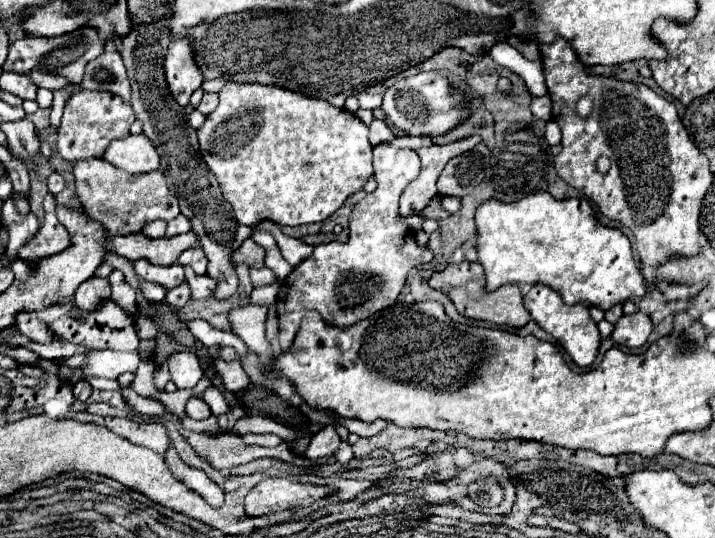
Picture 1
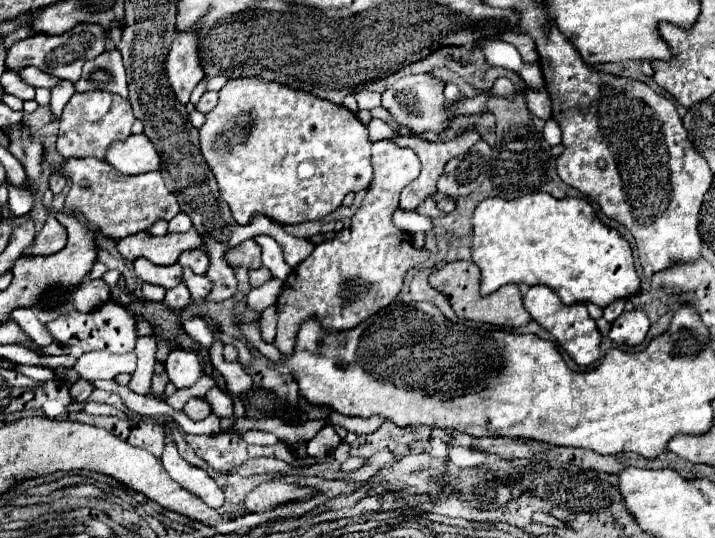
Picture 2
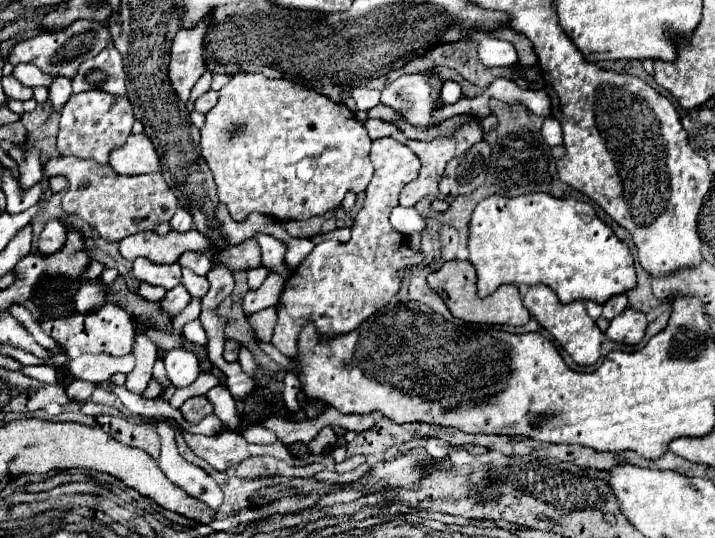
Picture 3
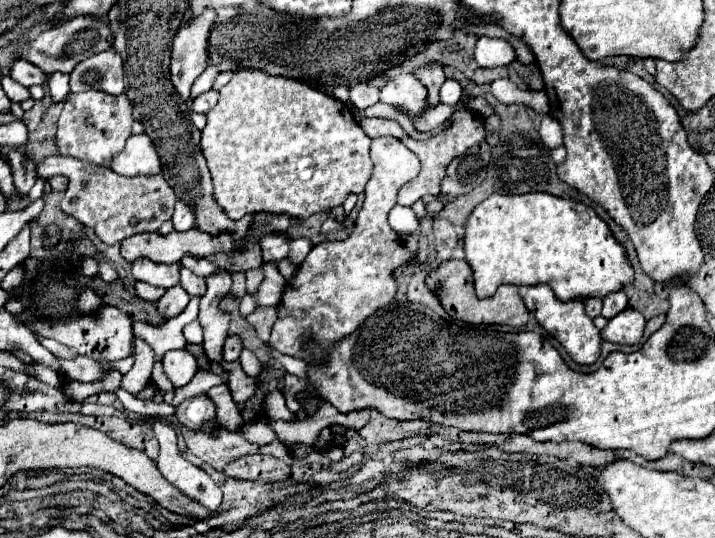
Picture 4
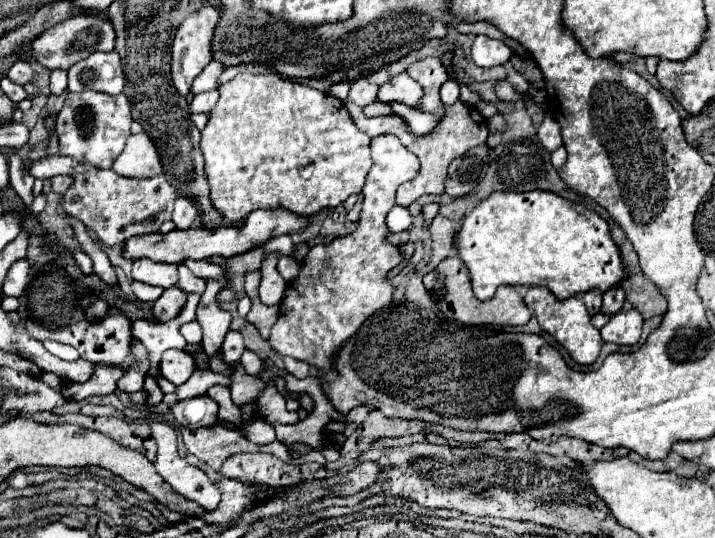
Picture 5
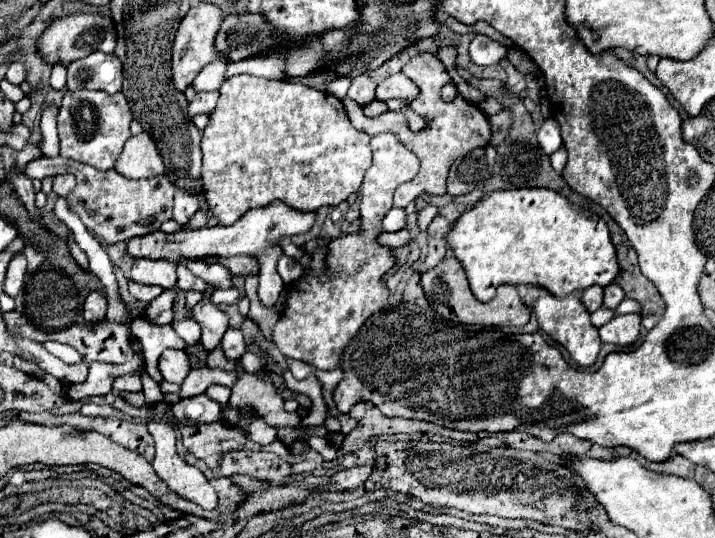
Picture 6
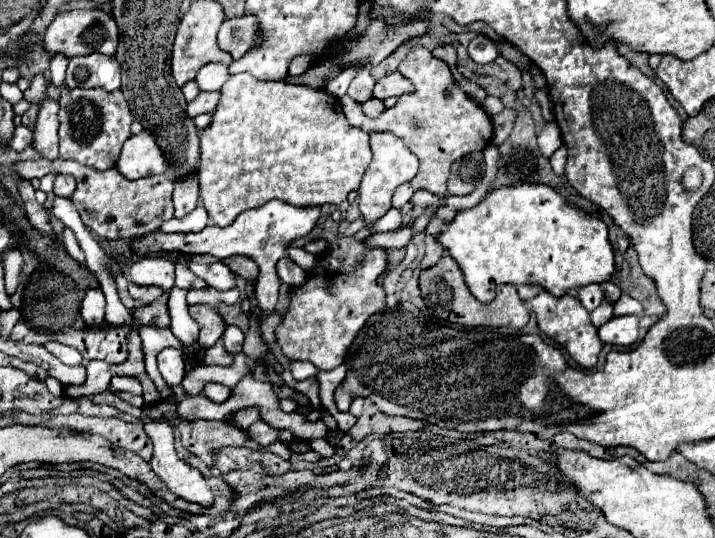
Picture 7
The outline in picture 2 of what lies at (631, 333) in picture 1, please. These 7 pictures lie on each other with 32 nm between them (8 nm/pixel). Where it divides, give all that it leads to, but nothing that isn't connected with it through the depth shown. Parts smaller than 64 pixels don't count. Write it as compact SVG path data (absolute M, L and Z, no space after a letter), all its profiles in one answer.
M632 310L632 312L624 312L612 324L612 330L610 330L608 338L618 342L618 344L640 346L644 342L644 338L648 336L648 330L650 330L648 316L640 310Z

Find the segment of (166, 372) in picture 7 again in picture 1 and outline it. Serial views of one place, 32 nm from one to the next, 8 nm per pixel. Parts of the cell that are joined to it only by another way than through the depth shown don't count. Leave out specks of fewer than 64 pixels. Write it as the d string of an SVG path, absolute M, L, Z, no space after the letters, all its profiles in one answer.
M176 352L168 358L168 362L170 362L172 382L178 388L194 388L204 376L198 358L190 352Z

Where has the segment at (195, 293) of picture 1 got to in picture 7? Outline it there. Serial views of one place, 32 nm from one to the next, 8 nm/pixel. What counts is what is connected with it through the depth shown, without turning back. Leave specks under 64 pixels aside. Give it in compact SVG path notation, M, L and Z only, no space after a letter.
M184 260L176 262L176 286L190 290L190 288L206 288L204 280L200 280L196 274L188 270L188 264Z

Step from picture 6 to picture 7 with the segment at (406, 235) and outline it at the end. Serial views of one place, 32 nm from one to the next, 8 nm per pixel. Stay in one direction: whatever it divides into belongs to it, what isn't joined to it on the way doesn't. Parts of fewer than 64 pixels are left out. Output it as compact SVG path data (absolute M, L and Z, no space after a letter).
M400 228L396 232L384 232L384 234L374 234L366 240L366 244L376 246L376 248L404 248L410 238L413 237L410 228Z

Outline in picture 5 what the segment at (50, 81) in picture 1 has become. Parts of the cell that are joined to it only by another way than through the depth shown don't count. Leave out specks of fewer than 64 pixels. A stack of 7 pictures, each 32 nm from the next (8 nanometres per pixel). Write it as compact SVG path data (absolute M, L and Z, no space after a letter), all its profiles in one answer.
M16 60L14 64L12 64L12 68L8 70L8 74L6 74L12 82L16 82L16 84L32 84L34 82L34 76L36 76L36 70L28 64L28 62L24 62L24 60Z

